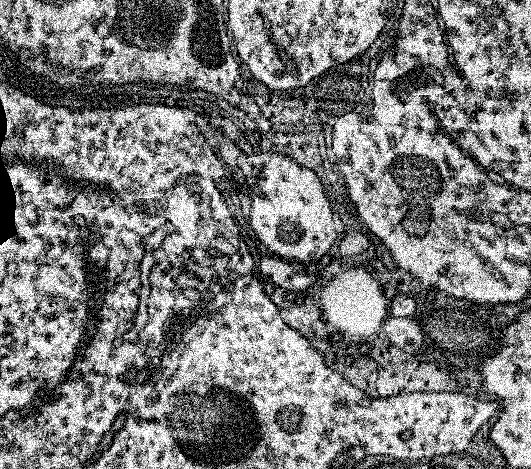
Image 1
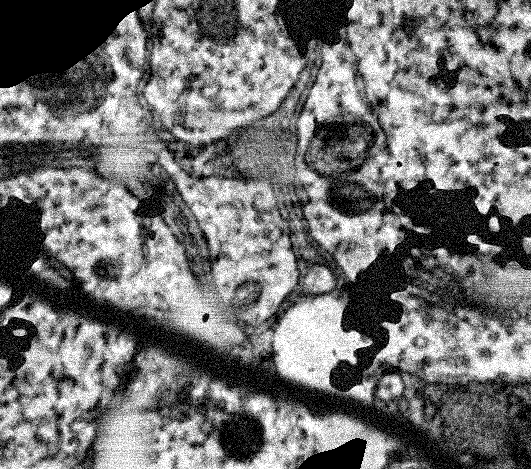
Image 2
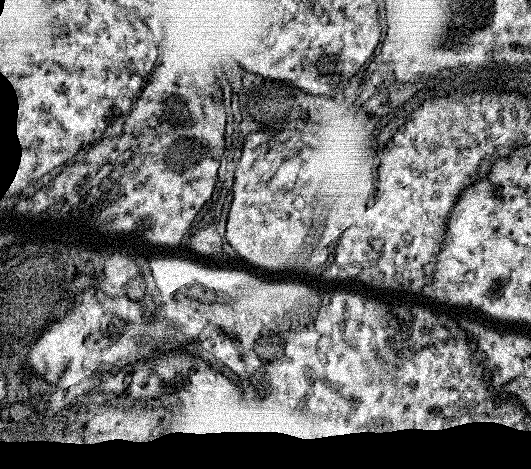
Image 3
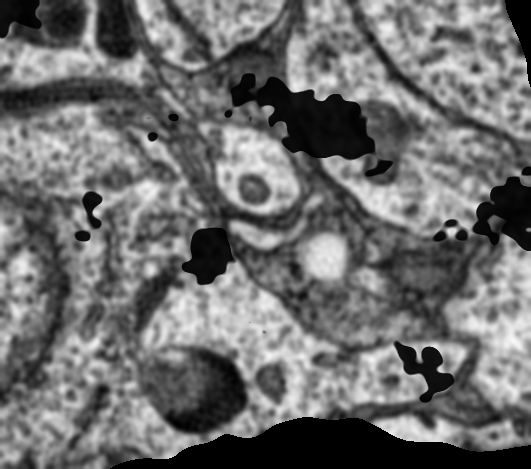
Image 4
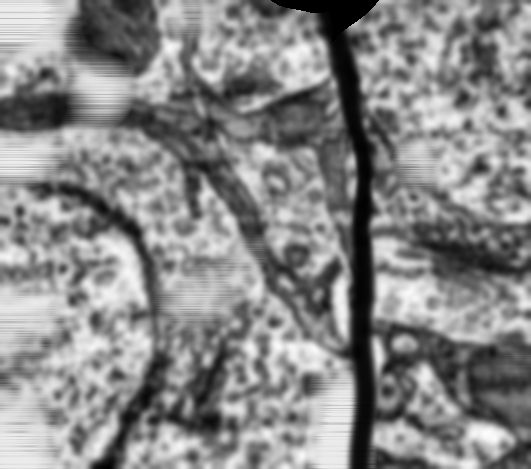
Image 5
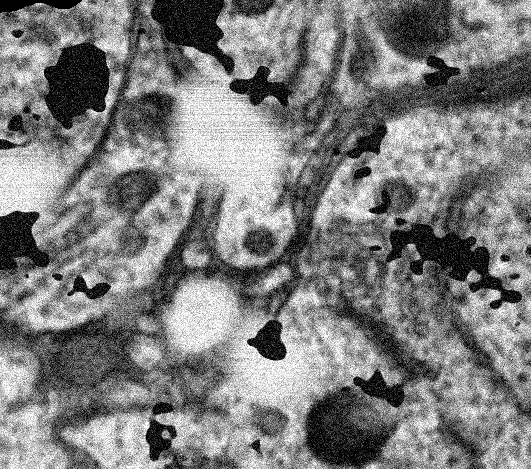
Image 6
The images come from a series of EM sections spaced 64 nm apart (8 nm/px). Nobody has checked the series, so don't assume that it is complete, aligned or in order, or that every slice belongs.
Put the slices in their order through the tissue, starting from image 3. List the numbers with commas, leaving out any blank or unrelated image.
3, 5, 2, 6, 1, 4

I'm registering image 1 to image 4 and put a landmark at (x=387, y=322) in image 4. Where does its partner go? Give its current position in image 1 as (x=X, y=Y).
(x=409, y=375)

